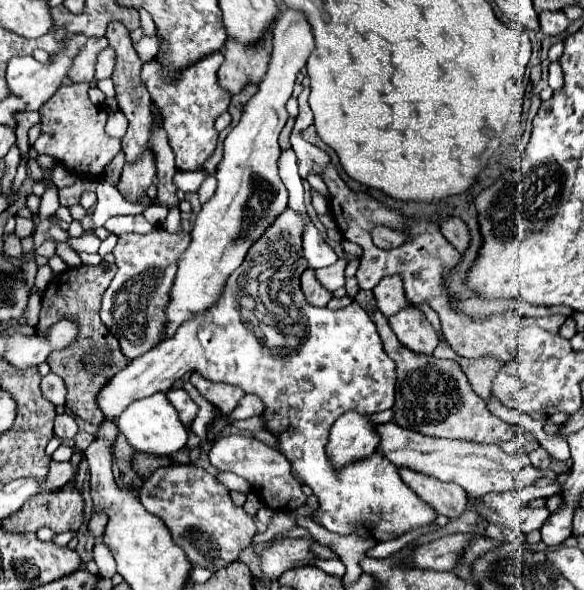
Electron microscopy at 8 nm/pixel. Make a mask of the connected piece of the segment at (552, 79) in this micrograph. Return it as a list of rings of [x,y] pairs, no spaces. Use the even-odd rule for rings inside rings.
[[[552,62],[549,65],[549,76],[548,76],[548,84],[552,90],[560,90],[562,88],[562,84],[564,84],[564,72],[562,70],[562,66],[560,66],[560,62]]]

